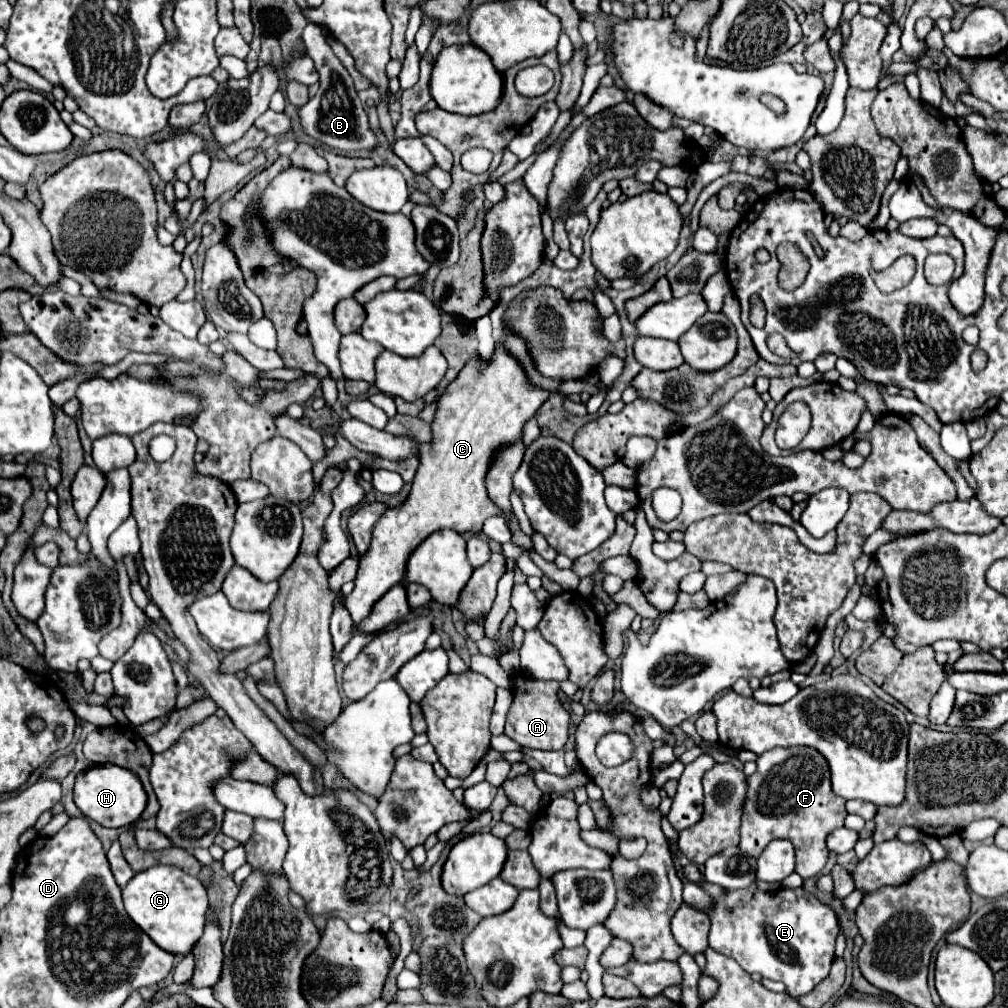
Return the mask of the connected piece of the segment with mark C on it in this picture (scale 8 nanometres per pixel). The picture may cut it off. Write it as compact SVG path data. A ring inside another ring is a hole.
M503 347L495 349L483 373L479 373L479 363L477 355L471 357L469 365L441 395L435 421L431 423L433 443L421 447L421 465L407 501L387 509L373 527L371 545L355 577L355 589L341 599L353 625L367 619L381 595L403 581L409 555L431 533L441 529L479 533L487 517L501 513L489 501L485 489L491 453L501 445L511 445L513 439L521 439L525 421L537 413L551 393L531 387L521 365Z

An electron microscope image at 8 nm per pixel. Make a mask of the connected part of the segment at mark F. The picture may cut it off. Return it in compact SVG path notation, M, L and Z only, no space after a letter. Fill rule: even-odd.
M775 747L771 751L765 751L757 759L757 771L747 779L747 799L743 805L743 823L741 823L741 843L739 849L749 853L751 857L759 857L761 851L767 847L773 839L789 839L795 847L797 855L797 873L807 879L819 875L819 871L827 863L829 849L825 845L827 835L833 829L843 827L843 821L847 817L845 811L845 799L837 797L831 791L831 775L829 775L829 763L827 759L813 747Z

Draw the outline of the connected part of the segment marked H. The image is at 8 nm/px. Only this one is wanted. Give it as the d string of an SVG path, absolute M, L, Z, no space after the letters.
M97 765L77 775L75 803L83 815L101 823L103 827L125 827L135 823L147 805L147 793L135 773L117 765Z

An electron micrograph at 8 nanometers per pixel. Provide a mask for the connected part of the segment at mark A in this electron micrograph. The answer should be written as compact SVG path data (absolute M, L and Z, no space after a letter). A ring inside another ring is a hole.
M517 671L511 677L513 703L505 721L505 735L525 749L563 749L569 729L569 713L557 697L557 681L537 681Z

